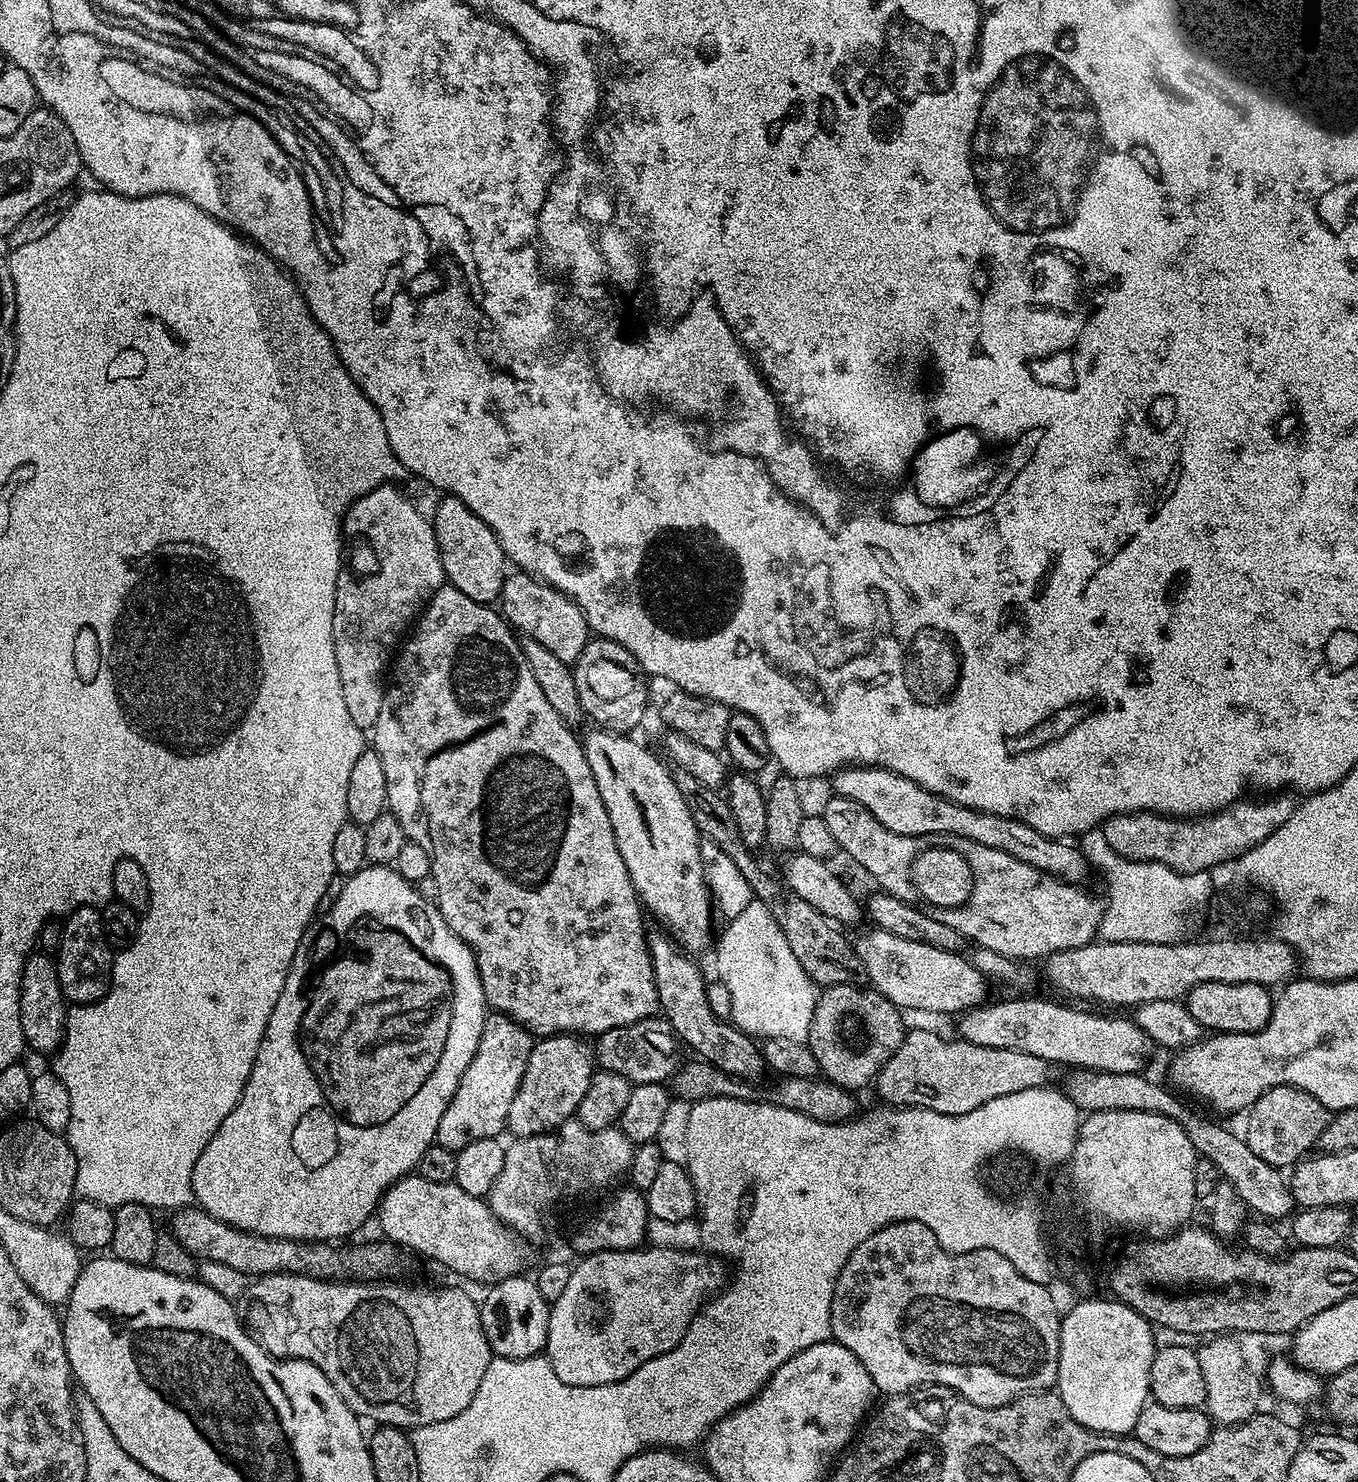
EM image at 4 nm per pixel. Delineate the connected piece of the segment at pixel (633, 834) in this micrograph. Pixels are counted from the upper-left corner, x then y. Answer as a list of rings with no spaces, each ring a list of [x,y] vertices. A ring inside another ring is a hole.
[[[592,730],[582,740],[586,762],[590,762],[590,774],[594,774],[594,782],[598,782],[598,794],[602,794],[602,806],[606,806],[606,814],[610,814],[610,826],[618,842],[618,854],[622,854],[622,862],[626,862],[630,882],[634,882],[634,890],[641,905],[647,911],[648,908],[652,911],[658,923],[665,924],[660,926],[666,929],[667,935],[685,953],[697,954],[714,940],[714,901],[704,877],[704,864],[700,860],[702,837],[694,826],[694,818],[690,818],[690,810],[682,794],[678,794],[678,786],[674,786],[671,771],[667,767],[664,769],[665,761],[660,761],[650,749],[643,748],[632,739],[636,738],[628,734]]]

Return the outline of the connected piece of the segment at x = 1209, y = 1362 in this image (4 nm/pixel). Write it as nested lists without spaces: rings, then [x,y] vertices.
[[[1216,1334],[1213,1335],[1211,1338],[1205,1339],[1203,1341],[1204,1345],[1199,1345],[1199,1347],[1196,1348],[1196,1357],[1198,1358],[1198,1366],[1202,1366],[1202,1378],[1206,1378],[1206,1398],[1204,1399],[1204,1408],[1206,1409],[1209,1416],[1212,1417],[1213,1421],[1217,1425],[1220,1426],[1227,1426],[1229,1424],[1241,1424],[1243,1420],[1248,1420],[1251,1418],[1251,1416],[1257,1415],[1258,1409],[1261,1407],[1260,1404],[1260,1384],[1262,1388],[1262,1380],[1260,1377],[1260,1380],[1258,1377],[1256,1377],[1256,1372],[1254,1369],[1252,1369],[1252,1364],[1250,1361],[1248,1361],[1248,1356],[1246,1353],[1244,1353],[1244,1348],[1242,1345],[1239,1344],[1239,1339],[1233,1338],[1231,1335],[1228,1334]]]

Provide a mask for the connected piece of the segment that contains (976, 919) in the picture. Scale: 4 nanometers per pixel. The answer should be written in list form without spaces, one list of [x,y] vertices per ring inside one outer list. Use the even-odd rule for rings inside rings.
[[[946,836],[943,847],[952,848],[970,862],[974,886],[970,898],[960,908],[932,908],[938,922],[958,930],[965,941],[977,948],[987,948],[1019,962],[1039,961],[1051,952],[1086,946],[1097,939],[1104,907],[1101,897],[1091,896],[1087,887],[1068,884],[1057,876],[1034,870],[1002,850],[978,846],[966,838]],[[973,940],[973,942],[972,942]]]

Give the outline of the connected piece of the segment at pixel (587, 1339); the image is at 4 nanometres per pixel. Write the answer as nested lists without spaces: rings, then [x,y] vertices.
[[[630,1248],[590,1253],[580,1260],[580,1265],[573,1267],[565,1292],[548,1310],[546,1355],[554,1374],[558,1374],[562,1382],[570,1386],[602,1386],[624,1380],[634,1374],[638,1366],[650,1362],[650,1358],[674,1350],[710,1294],[725,1287],[725,1265],[715,1255],[679,1252],[676,1248],[642,1251]]]

